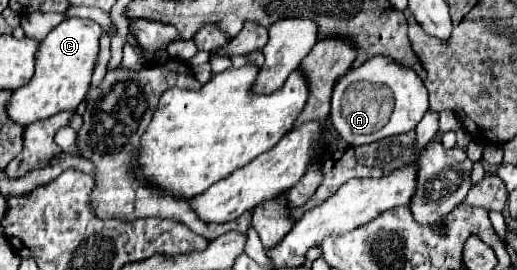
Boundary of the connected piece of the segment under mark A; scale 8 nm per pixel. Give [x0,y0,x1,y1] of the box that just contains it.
[329,56,427,148]

